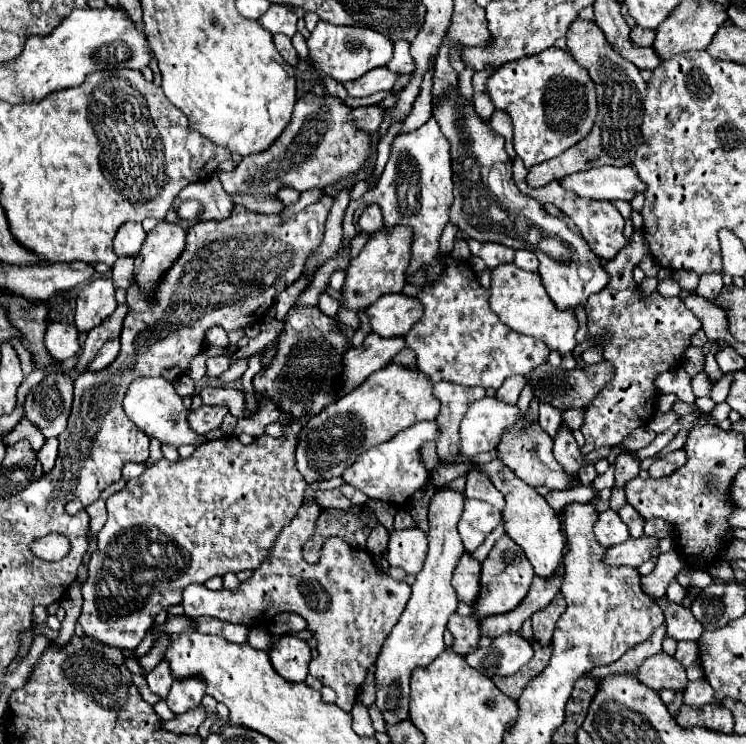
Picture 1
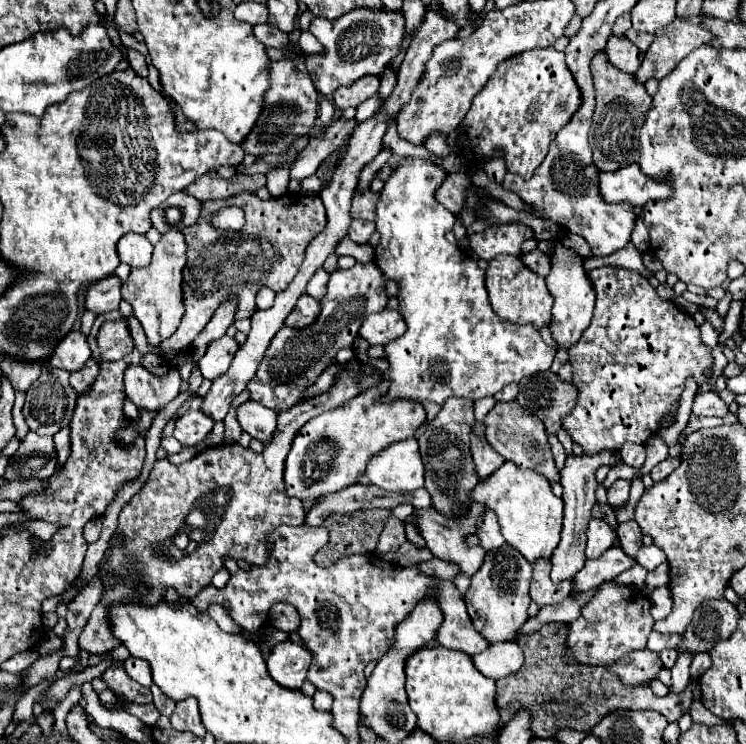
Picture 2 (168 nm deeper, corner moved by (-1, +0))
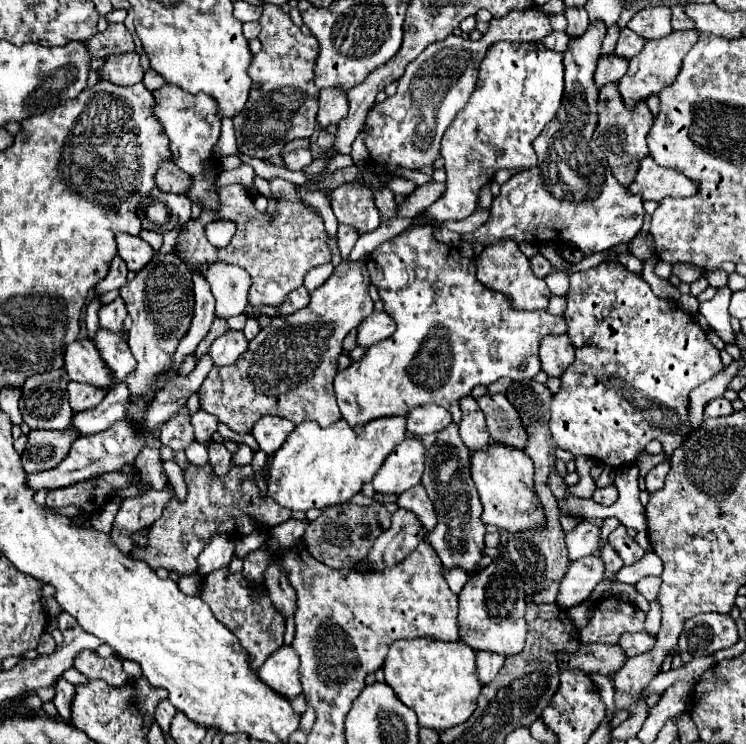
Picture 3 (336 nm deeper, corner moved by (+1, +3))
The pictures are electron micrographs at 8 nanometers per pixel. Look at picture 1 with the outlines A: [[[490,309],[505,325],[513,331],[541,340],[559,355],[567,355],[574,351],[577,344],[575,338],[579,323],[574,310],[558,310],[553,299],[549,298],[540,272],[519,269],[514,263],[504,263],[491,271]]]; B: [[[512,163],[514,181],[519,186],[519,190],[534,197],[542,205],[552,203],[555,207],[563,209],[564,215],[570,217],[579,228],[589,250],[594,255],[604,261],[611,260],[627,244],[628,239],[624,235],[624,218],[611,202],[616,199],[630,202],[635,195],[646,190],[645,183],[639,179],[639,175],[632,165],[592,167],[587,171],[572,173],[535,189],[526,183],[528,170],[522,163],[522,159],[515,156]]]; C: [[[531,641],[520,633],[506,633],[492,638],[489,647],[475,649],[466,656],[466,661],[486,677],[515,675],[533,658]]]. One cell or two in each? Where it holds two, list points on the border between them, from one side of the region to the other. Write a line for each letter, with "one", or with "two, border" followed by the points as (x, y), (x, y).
A: one
B: two, border (560, 180), (559, 183), (565, 189), (572, 190), (581, 197), (603, 199), (610, 202)
C: one

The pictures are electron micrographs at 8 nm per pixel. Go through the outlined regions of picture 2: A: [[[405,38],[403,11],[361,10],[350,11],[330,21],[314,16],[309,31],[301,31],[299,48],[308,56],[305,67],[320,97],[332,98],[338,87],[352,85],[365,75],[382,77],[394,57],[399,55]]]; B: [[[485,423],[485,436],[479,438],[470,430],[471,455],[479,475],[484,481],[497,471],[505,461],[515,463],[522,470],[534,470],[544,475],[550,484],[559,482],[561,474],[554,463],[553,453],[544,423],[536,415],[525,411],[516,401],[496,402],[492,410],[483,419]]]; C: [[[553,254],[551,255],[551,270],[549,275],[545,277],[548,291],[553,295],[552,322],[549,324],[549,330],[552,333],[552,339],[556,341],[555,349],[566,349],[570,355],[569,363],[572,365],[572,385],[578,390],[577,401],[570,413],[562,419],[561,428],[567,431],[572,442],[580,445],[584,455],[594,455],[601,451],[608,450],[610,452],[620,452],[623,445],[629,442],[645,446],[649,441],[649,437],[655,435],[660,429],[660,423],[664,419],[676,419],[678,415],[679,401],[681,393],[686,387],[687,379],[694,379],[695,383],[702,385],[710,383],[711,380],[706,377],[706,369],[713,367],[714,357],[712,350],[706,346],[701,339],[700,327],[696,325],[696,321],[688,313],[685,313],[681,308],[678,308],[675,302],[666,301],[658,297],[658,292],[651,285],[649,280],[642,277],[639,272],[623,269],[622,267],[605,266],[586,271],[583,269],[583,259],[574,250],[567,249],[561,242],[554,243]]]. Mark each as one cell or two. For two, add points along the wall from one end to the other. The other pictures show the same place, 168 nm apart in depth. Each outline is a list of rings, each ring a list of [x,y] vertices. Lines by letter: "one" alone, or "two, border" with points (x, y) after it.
A: two, border (309, 30), (323, 50), (308, 55)
B: two, border (484, 436), (486, 441), (505, 460)
C: two, border (587, 273), (587, 278), (595, 292), (591, 318), (589, 325), (569, 350)

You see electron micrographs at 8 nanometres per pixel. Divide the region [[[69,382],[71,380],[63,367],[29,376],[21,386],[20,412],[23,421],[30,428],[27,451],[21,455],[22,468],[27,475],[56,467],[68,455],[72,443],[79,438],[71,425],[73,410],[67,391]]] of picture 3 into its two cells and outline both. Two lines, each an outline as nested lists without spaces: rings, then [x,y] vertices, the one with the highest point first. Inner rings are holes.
[[[64,367],[29,376],[21,386],[19,407],[22,419],[32,430],[66,430],[71,425],[73,410],[69,404],[67,384],[71,382]]]
[[[72,425],[66,430],[32,430],[27,435],[27,451],[21,455],[27,475],[43,472],[60,464],[72,443],[79,438]]]

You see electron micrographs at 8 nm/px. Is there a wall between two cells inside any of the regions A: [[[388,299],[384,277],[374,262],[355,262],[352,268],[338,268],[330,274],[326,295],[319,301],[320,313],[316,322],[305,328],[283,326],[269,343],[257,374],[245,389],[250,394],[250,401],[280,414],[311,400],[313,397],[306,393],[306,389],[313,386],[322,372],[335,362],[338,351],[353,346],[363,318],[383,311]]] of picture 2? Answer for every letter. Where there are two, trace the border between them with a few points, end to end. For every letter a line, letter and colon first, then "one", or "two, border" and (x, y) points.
A: one

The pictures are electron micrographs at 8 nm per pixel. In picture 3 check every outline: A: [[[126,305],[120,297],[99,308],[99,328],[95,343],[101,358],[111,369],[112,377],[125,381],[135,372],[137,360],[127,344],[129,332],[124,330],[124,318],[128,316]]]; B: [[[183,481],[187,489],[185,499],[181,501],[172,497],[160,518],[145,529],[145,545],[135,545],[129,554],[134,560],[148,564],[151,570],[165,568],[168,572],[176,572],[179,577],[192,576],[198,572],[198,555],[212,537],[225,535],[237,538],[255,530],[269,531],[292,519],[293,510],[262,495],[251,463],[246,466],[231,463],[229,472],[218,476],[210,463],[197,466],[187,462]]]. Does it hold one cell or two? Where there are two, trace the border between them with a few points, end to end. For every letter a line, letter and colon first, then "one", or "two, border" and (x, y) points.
A: two, border (99, 327), (108, 329), (126, 341)
B: one

